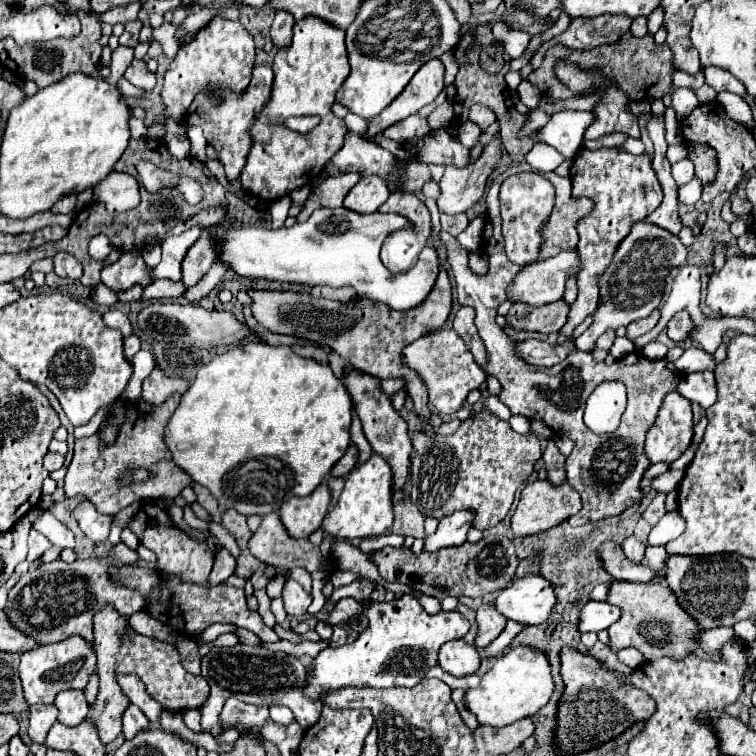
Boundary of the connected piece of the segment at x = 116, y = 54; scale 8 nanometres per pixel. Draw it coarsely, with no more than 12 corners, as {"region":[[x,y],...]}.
{"region":[[118,46],[112,52],[110,82],[118,82],[134,58],[134,48]]}

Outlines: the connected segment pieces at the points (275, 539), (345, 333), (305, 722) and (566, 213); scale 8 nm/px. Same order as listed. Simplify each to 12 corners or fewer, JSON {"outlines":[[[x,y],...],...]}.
{"outlines":[[[278,512],[264,516],[248,546],[276,572],[302,566],[316,576],[320,548],[292,538]],[[440,270],[418,308],[250,290],[266,330],[326,344],[352,368],[402,376],[434,436],[426,386],[400,352],[440,330],[452,286]],[[268,648],[210,650],[200,676],[210,698],[202,730],[220,734],[226,698],[286,706],[308,730],[322,712],[306,700],[306,668]],[[554,172],[556,188],[536,262],[576,248],[576,224],[594,210],[590,198],[572,196],[570,178]]]}

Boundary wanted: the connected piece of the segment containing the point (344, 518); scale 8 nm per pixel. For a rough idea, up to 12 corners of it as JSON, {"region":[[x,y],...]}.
{"region":[[372,454],[346,476],[322,530],[372,538],[394,524],[392,468]]}

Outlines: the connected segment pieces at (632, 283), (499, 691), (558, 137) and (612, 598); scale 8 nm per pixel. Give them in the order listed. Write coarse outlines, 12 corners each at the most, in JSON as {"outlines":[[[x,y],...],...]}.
{"outlines":[[[634,224],[598,278],[590,352],[606,330],[658,310],[666,276],[684,264],[678,236]],[[546,652],[498,656],[466,706],[500,728],[534,716],[554,692]],[[558,112],[536,140],[570,160],[582,146],[592,112]],[[614,580],[612,652],[694,652],[698,624],[662,584]]]}

